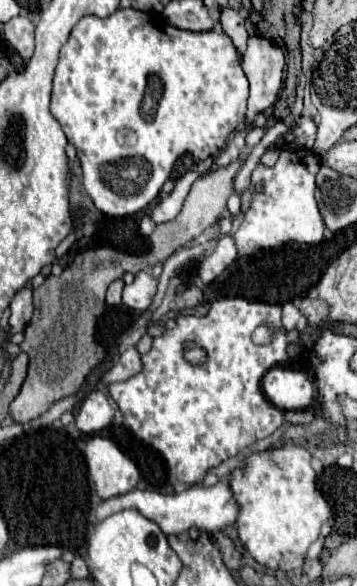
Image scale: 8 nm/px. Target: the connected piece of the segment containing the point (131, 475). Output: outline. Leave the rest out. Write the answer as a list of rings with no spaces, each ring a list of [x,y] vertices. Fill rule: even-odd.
[[[103,436],[89,438],[85,448],[85,462],[101,500],[131,492],[141,476],[135,462]]]

